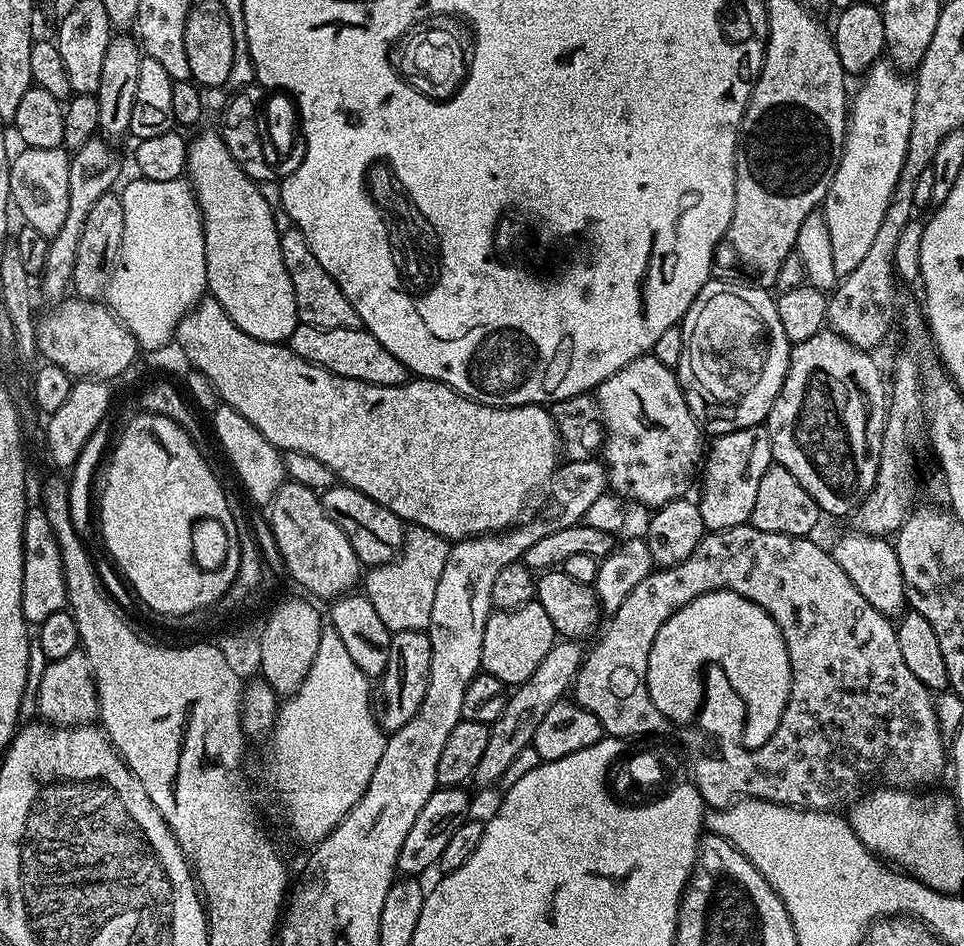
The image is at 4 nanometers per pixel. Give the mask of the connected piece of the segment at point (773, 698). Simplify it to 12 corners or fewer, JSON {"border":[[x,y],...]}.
{"border":[[723,590],[682,606],[650,646],[720,660],[766,743],[790,698],[790,654],[762,606]]}

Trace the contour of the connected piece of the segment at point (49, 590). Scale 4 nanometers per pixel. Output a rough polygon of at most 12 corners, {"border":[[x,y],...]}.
{"border":[[43,507],[22,526],[22,614],[65,611],[58,538]]}

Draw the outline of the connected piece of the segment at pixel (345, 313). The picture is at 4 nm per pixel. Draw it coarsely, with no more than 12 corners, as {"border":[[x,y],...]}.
{"border":[[280,233],[299,323],[354,330],[358,310],[314,258],[306,234]]}

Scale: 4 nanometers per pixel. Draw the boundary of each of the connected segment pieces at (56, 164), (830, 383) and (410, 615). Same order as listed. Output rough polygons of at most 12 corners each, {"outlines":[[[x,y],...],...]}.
{"outlines":[[[27,146],[11,157],[8,194],[49,238],[66,218],[70,156]],[[821,330],[791,345],[773,461],[821,513],[876,484],[886,376]],[[405,531],[364,594],[390,632],[425,631],[451,545]]]}

